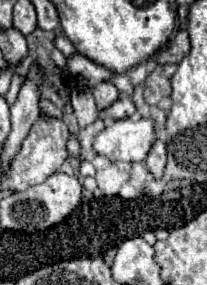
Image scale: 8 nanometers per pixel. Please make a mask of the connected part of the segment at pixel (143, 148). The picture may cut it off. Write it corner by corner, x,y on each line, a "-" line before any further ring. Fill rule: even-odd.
124,118
124,120
116,120
106,124
106,128
94,138
94,152
106,156
110,162
126,162
126,164
134,164
134,162
144,162
148,150
152,148
154,142
154,122
148,118

